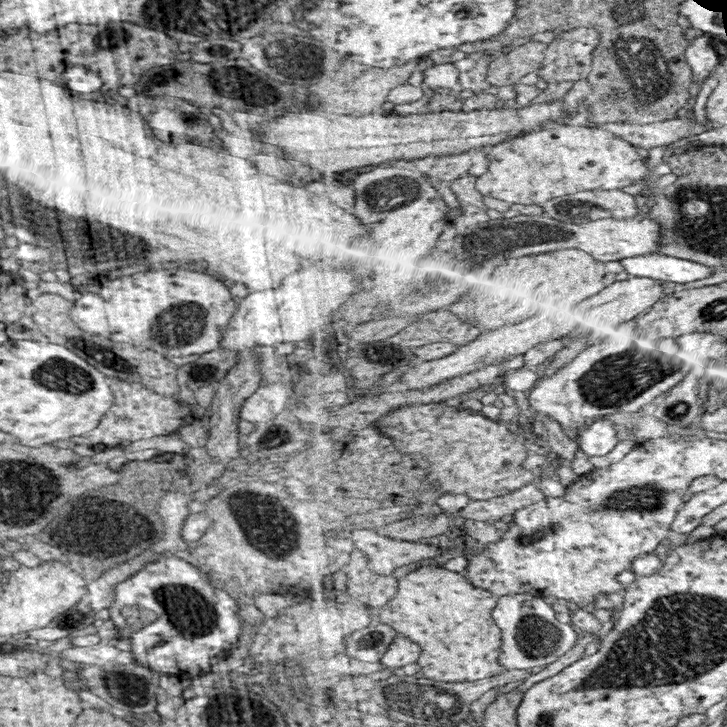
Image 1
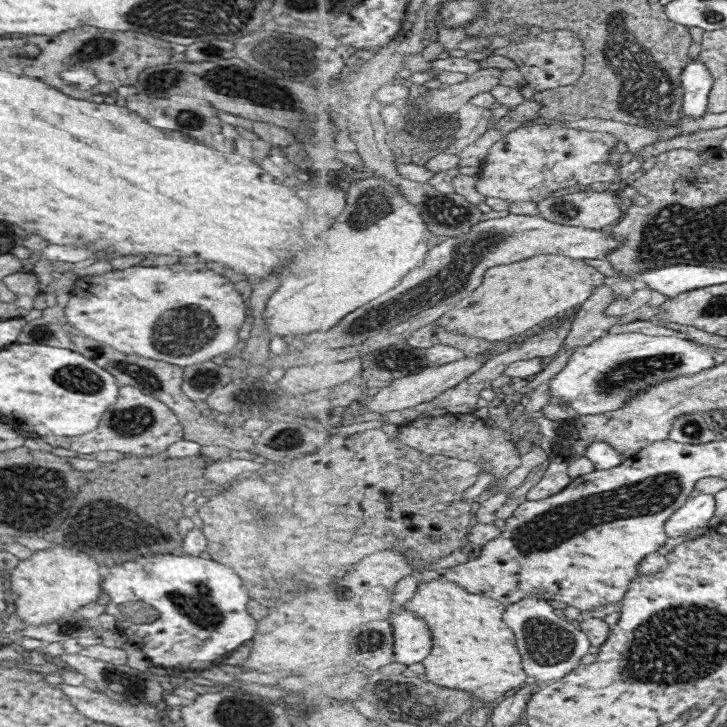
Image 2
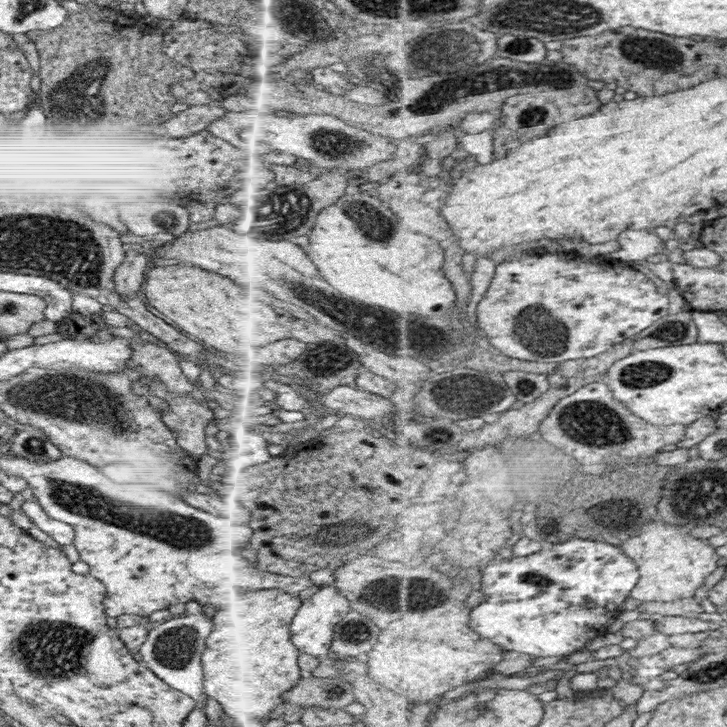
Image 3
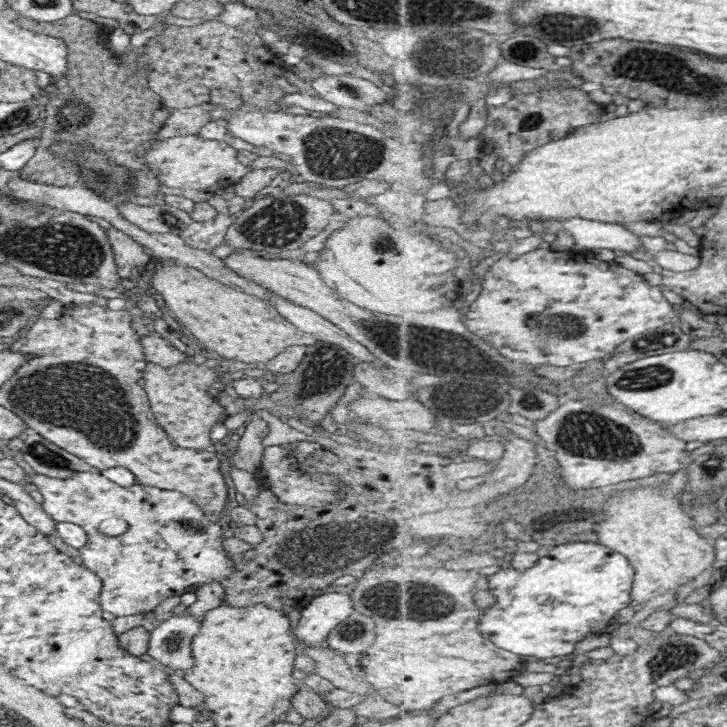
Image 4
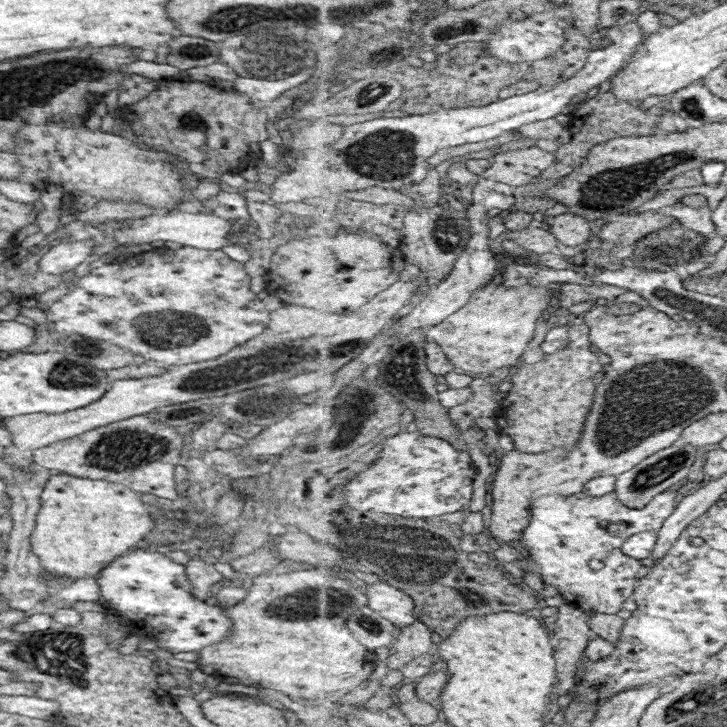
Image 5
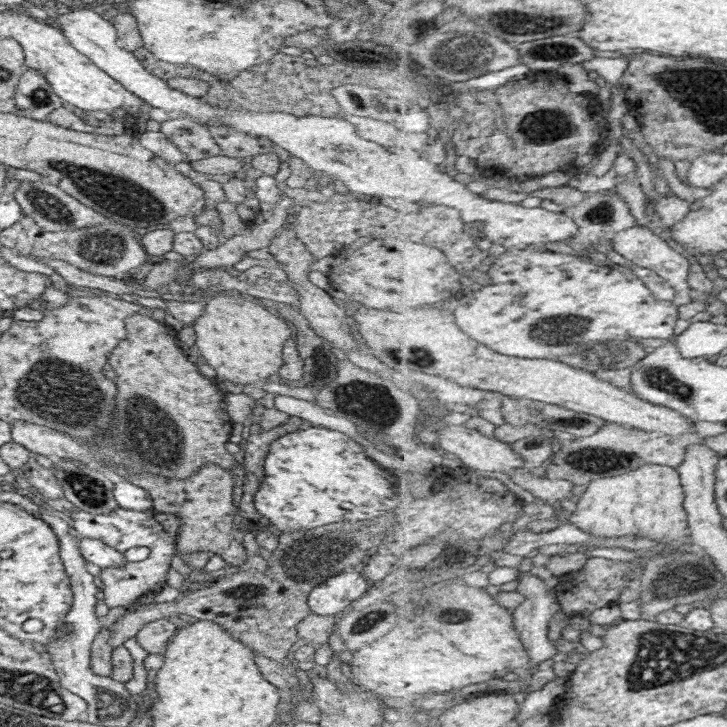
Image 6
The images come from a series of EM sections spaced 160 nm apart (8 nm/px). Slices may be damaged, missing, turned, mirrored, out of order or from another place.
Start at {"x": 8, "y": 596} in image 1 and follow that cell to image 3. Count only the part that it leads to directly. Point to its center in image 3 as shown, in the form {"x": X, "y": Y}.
{"x": 673, "y": 565}

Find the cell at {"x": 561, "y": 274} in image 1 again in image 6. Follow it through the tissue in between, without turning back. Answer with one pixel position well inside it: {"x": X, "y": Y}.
{"x": 242, "y": 341}

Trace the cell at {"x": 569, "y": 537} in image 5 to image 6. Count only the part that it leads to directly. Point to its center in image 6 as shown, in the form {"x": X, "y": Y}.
{"x": 121, "y": 529}

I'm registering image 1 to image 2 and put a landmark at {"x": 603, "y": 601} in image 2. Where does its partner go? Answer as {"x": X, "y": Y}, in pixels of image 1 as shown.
{"x": 598, "y": 599}

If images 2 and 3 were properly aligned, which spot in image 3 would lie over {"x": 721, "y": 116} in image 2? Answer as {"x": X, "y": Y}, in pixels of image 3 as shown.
{"x": 5, "y": 120}

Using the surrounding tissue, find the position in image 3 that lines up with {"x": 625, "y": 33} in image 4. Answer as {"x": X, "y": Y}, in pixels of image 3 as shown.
{"x": 625, "y": 29}

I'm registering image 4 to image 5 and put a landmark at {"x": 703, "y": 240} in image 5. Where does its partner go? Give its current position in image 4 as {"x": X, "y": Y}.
{"x": 23, "y": 240}

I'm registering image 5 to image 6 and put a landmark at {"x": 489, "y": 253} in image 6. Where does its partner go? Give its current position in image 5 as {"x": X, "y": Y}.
{"x": 237, "y": 253}

